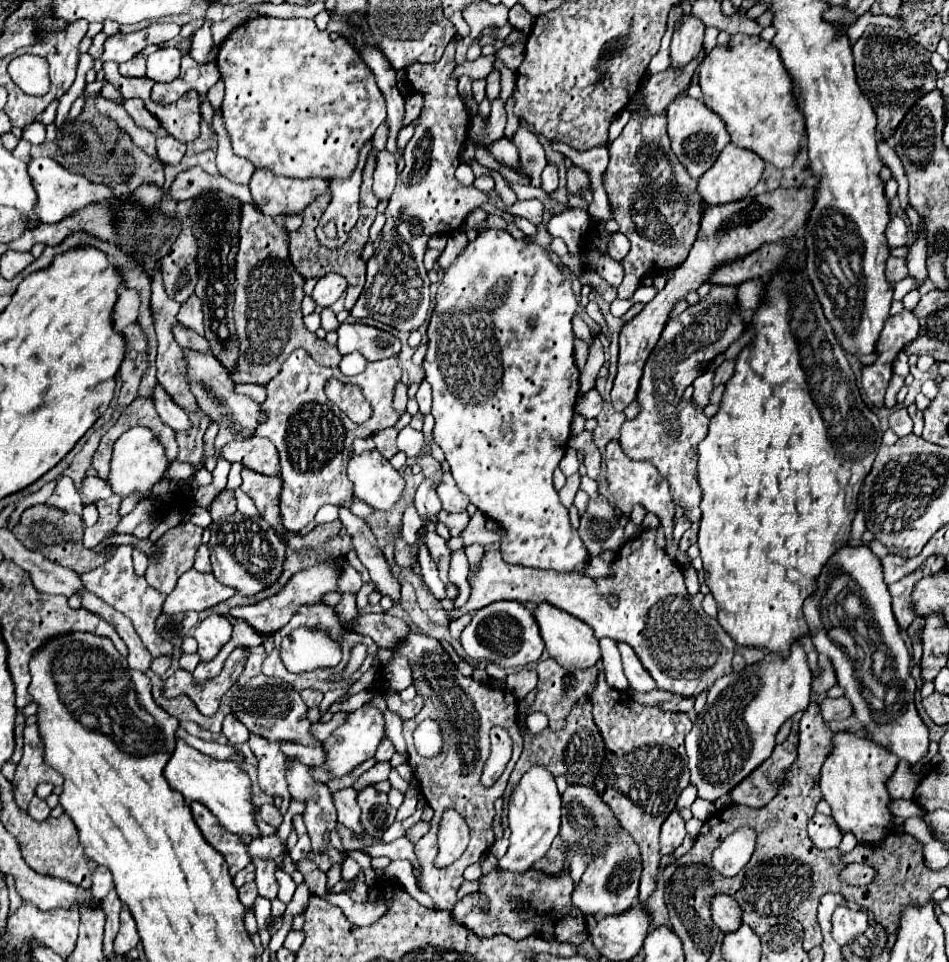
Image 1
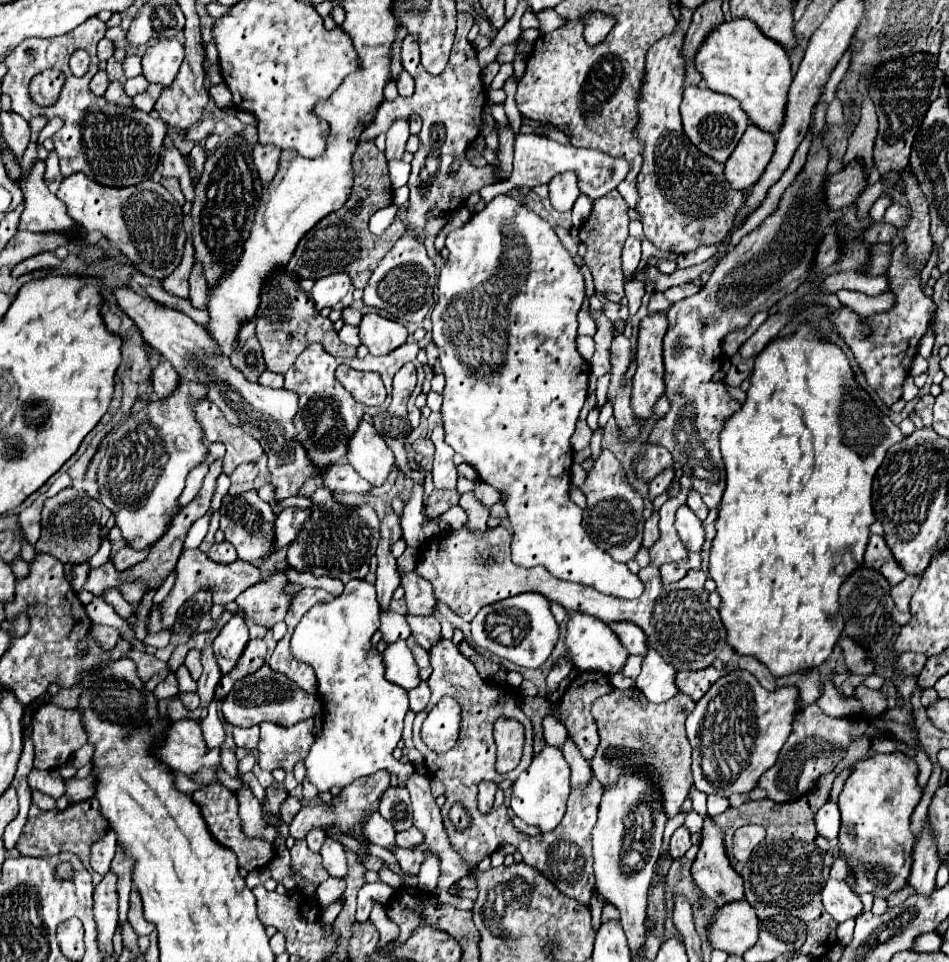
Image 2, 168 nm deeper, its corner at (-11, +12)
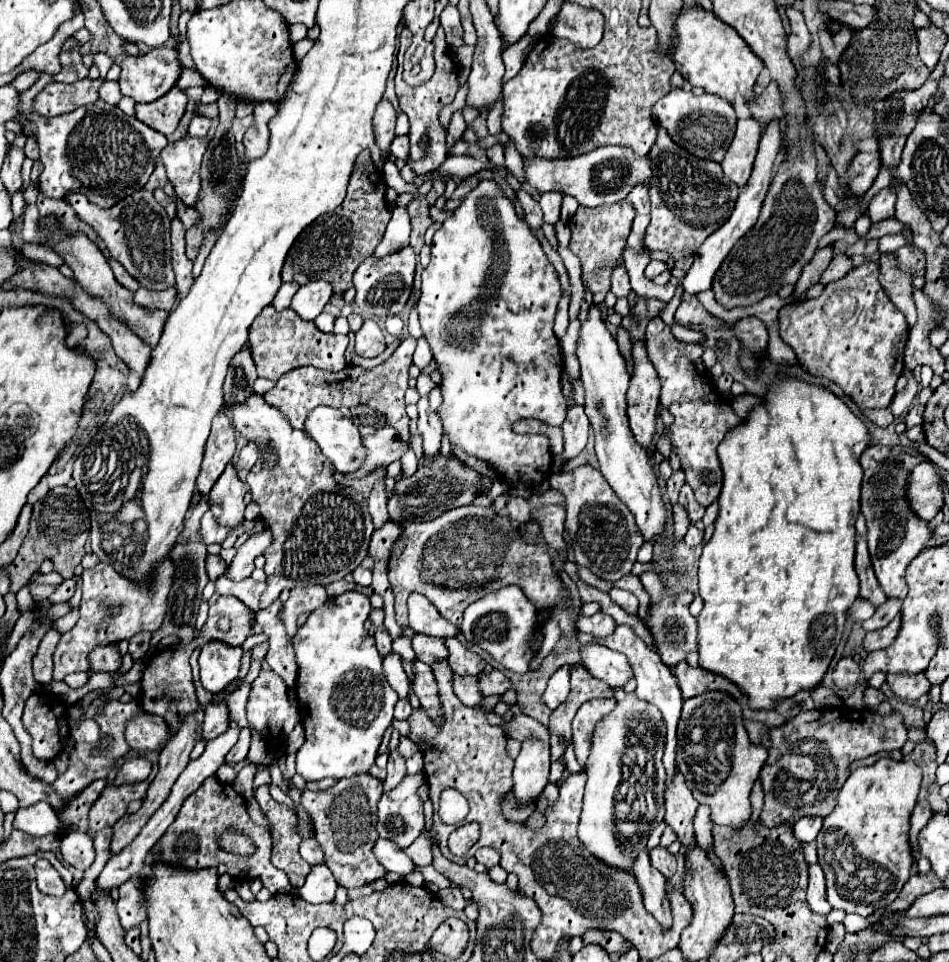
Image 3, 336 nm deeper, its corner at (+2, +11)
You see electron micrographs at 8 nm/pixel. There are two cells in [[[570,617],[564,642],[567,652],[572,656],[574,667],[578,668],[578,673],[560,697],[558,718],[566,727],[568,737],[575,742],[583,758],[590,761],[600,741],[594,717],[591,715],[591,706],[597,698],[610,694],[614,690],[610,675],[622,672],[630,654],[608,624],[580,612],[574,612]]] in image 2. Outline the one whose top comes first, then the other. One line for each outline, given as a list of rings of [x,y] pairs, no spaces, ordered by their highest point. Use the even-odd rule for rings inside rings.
[[[574,612],[570,617],[564,642],[567,652],[572,656],[574,667],[578,668],[578,671],[595,671],[607,675],[621,673],[630,654],[608,624],[580,612]]]
[[[578,671],[575,679],[560,697],[558,718],[566,727],[568,737],[575,742],[585,760],[590,761],[594,757],[600,741],[594,717],[591,715],[591,706],[597,698],[610,694],[613,690],[610,675],[595,671]]]

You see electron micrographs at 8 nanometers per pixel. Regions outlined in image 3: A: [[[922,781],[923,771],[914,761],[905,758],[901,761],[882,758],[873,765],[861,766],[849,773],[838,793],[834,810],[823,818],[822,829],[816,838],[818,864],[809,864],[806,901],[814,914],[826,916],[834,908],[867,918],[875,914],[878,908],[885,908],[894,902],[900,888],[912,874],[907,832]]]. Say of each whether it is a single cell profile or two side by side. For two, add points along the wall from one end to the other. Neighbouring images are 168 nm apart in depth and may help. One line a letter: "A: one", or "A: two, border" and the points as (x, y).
A: two, border (819, 863), (825, 878), (825, 898), (832, 908)

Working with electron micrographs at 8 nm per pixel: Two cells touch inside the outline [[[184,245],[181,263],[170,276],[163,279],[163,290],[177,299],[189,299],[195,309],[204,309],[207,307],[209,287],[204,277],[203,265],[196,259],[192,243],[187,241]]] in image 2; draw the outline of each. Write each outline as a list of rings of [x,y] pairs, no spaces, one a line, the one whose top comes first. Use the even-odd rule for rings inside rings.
[[[190,241],[184,244],[184,253],[181,263],[170,276],[163,279],[162,285],[165,292],[182,299],[189,299],[190,284],[188,282],[191,269],[193,269],[196,254],[195,249]]]
[[[195,259],[188,282],[190,284],[189,300],[192,307],[195,307],[195,309],[204,309],[207,307],[209,287],[204,277],[203,265],[200,265],[200,260],[198,259]]]

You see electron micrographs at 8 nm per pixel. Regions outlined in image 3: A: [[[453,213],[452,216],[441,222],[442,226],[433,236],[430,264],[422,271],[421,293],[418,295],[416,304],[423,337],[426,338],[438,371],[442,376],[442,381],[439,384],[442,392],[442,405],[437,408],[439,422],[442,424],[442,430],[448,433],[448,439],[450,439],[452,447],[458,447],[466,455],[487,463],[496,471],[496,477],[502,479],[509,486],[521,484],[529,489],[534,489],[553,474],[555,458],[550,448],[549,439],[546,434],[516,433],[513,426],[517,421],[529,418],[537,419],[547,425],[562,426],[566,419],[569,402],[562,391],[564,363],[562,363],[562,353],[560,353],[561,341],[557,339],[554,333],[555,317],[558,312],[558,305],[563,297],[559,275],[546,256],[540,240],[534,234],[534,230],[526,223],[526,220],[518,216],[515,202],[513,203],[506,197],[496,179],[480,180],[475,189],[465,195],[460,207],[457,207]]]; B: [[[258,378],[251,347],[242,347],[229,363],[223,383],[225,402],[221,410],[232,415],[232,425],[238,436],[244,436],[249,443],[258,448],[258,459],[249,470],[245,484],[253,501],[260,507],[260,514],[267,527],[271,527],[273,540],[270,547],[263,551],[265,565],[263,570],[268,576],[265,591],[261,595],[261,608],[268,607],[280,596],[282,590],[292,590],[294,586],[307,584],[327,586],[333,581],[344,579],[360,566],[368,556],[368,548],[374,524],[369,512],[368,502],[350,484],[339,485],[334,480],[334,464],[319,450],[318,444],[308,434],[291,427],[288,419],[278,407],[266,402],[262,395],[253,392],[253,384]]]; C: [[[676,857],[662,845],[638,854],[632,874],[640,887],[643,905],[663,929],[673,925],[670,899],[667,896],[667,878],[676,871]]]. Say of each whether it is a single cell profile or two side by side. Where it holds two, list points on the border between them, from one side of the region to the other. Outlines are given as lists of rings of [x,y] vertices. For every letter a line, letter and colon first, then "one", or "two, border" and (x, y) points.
A: one
B: two, border (252, 391), (240, 401), (225, 402)
C: two, border (649, 851), (648, 856), (651, 864), (666, 878)

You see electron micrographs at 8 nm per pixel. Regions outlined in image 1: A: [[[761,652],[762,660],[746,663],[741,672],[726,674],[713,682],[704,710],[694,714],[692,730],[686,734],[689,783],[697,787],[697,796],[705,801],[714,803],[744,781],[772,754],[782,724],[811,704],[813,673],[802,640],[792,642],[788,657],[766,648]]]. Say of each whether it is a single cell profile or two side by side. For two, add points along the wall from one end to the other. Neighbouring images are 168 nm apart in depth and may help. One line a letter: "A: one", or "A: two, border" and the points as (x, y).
A: one

